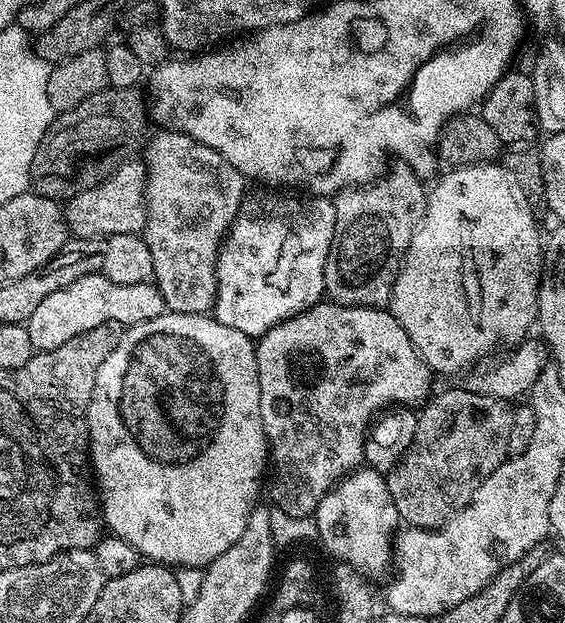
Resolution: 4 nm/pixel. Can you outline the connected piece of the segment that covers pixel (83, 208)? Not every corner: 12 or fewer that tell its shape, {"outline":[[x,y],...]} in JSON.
{"outline":[[133,157],[67,200],[77,240],[139,235],[148,169]]}

